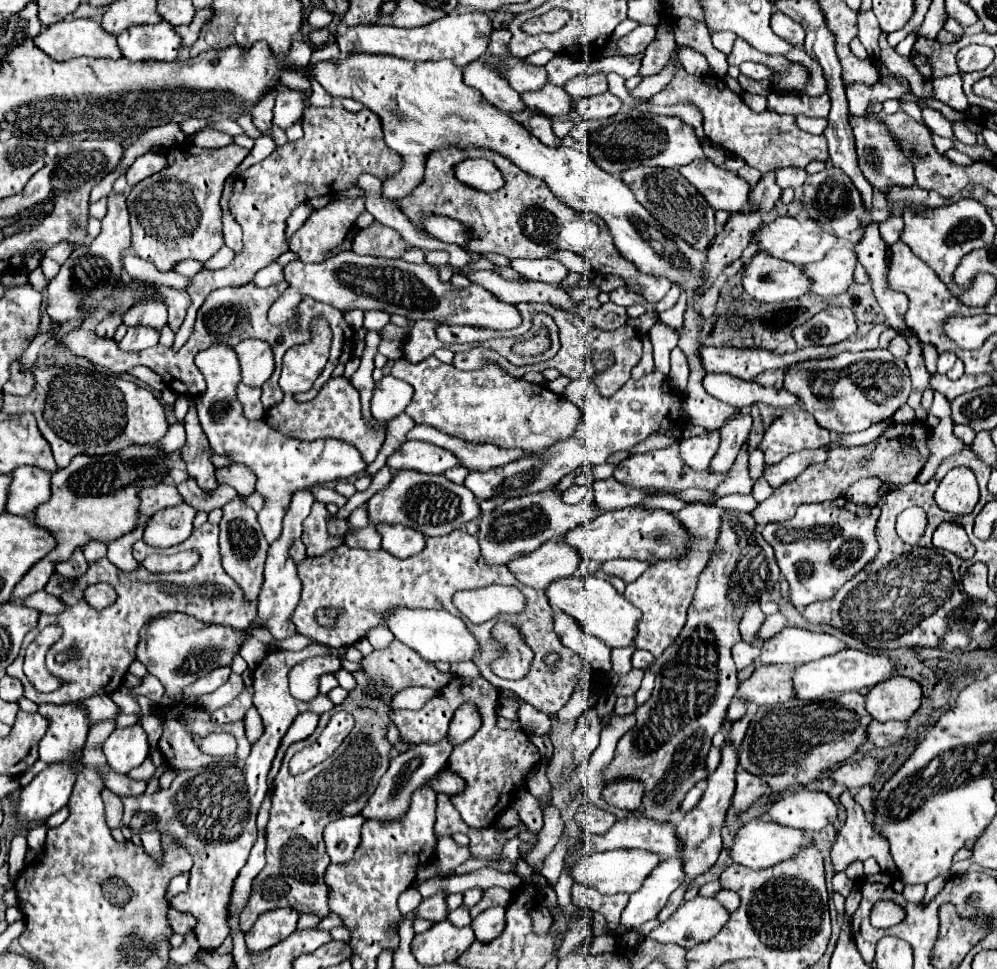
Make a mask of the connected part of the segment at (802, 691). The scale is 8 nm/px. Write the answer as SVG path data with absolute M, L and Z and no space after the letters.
M840 650L832 656L824 656L822 660L800 664L794 668L792 676L792 690L794 698L798 700L816 700L824 696L826 692L850 692L850 690L862 690L872 688L878 682L884 682L892 676L896 662L884 656L874 656L858 650Z

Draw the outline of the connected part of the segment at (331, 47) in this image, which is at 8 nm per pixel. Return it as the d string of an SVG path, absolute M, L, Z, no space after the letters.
M332 42L332 44L326 44L324 48L316 50L316 52L312 54L310 64L318 64L318 62L336 62L336 60L340 60L340 50L336 48L336 42Z

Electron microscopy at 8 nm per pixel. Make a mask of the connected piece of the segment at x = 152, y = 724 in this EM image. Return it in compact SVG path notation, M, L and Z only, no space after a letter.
M155 714L145 715L141 719L141 725L147 733L150 746L157 746L163 732L162 719Z

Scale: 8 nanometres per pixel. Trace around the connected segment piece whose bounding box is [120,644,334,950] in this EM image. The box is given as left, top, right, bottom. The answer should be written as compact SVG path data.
M310 644L300 652L270 652L260 666L254 670L254 706L262 717L264 726L264 734L262 738L252 744L250 756L244 760L232 760L232 762L212 762L204 768L196 768L196 770L186 770L186 772L178 772L178 776L174 778L174 782L170 784L170 788L160 790L156 794L142 794L142 796L124 796L120 798L124 804L124 816L122 816L122 824L128 826L132 832L158 832L158 834L170 834L170 838L180 844L182 848L188 850L188 854L194 858L194 866L190 870L190 886L184 894L174 896L172 898L172 906L180 912L188 912L192 914L198 924L196 924L196 938L202 950L216 950L228 936L230 936L230 926L228 926L228 906L230 906L230 896L232 896L232 888L234 888L234 880L240 872L240 868L246 864L250 848L256 842L256 814L258 808L268 792L268 784L266 784L266 776L270 770L270 764L276 756L276 748L280 746L280 740L284 738L286 730L290 728L292 720L310 710L314 714L324 714L326 710L332 710L334 704L328 696L318 696L312 702L300 702L296 698L290 696L288 692L288 672L294 666L294 662L306 660L310 656L324 656L330 654L332 650L328 646L322 644Z

